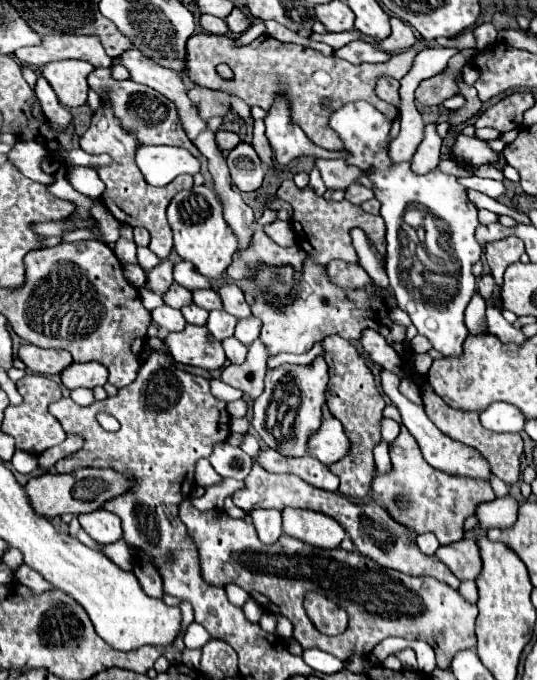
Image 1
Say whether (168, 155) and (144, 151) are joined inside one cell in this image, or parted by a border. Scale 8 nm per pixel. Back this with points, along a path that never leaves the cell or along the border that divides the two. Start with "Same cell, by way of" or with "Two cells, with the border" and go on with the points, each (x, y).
Same cell, by way of (156, 151)

